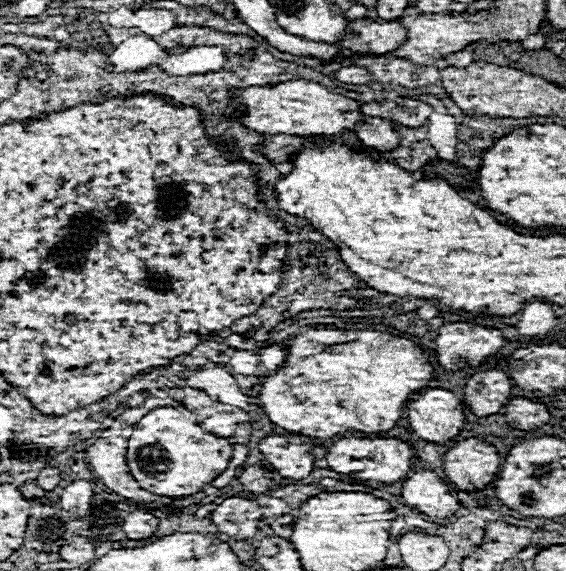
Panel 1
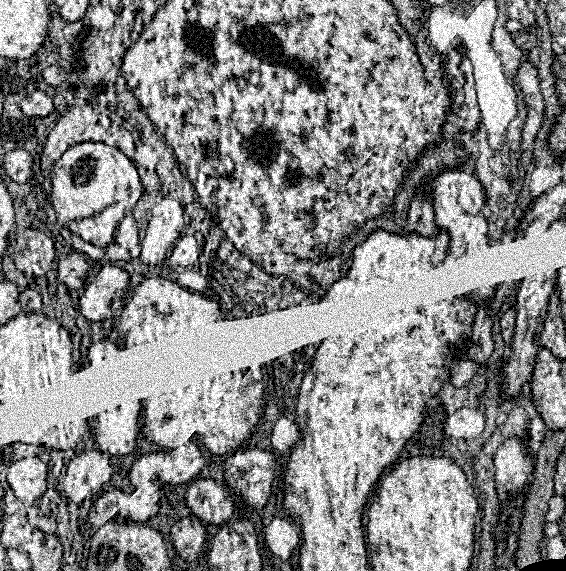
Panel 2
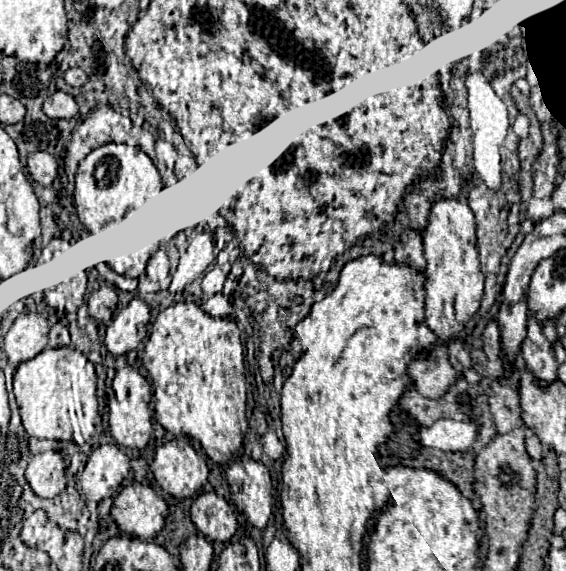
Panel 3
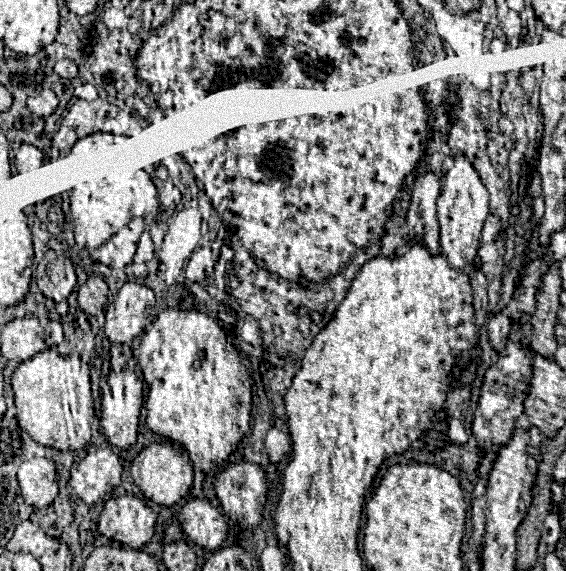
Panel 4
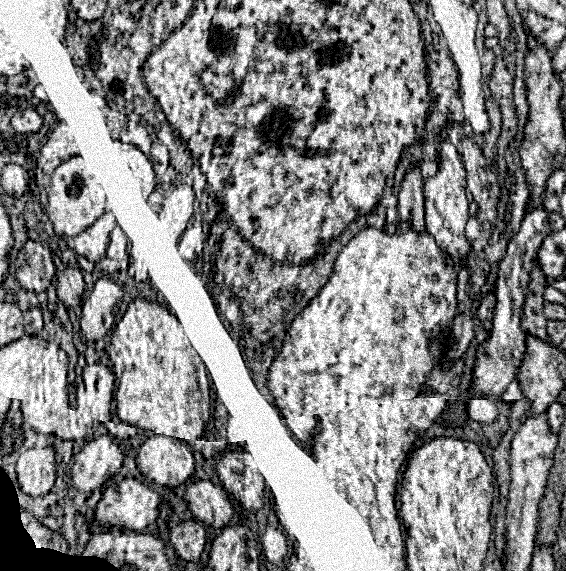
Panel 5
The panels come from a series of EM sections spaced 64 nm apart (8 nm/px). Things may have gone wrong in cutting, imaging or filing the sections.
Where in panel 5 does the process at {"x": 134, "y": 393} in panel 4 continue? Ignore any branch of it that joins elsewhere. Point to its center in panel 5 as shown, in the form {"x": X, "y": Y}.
{"x": 93, "y": 396}

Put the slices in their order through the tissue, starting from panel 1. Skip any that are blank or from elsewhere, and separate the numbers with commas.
1, 3, 2, 5, 4

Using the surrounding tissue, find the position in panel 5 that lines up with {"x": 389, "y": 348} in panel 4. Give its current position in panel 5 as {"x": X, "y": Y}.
{"x": 374, "y": 321}

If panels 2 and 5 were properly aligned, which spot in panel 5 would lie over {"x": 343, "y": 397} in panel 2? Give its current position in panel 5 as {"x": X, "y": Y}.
{"x": 323, "y": 386}

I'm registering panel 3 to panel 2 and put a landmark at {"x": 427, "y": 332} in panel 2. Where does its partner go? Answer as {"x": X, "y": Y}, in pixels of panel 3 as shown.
{"x": 395, "y": 331}

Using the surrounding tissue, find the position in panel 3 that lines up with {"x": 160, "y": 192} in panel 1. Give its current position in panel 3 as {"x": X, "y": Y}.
{"x": 365, "y": 151}

